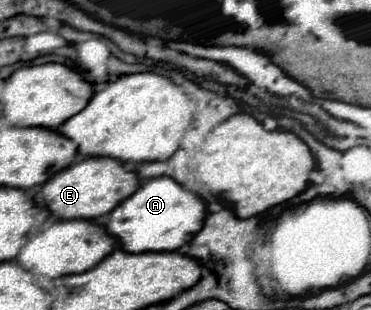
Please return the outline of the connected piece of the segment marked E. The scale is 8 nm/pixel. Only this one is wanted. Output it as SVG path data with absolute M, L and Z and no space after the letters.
M92 156L74 162L68 168L60 170L56 176L52 176L36 192L34 200L36 204L46 206L56 218L96 220L104 214L110 214L120 202L124 202L124 198L130 198L138 188L140 188L138 174L126 170L120 160L108 156Z

